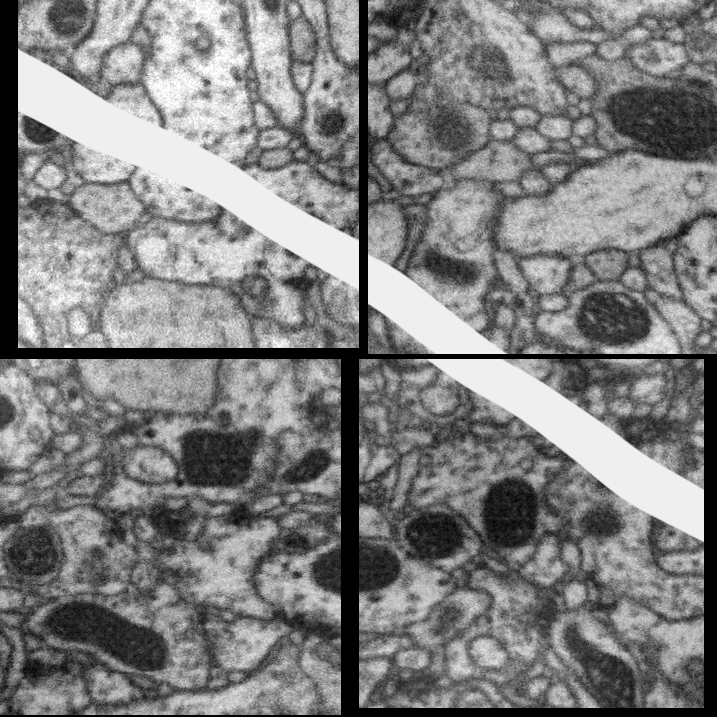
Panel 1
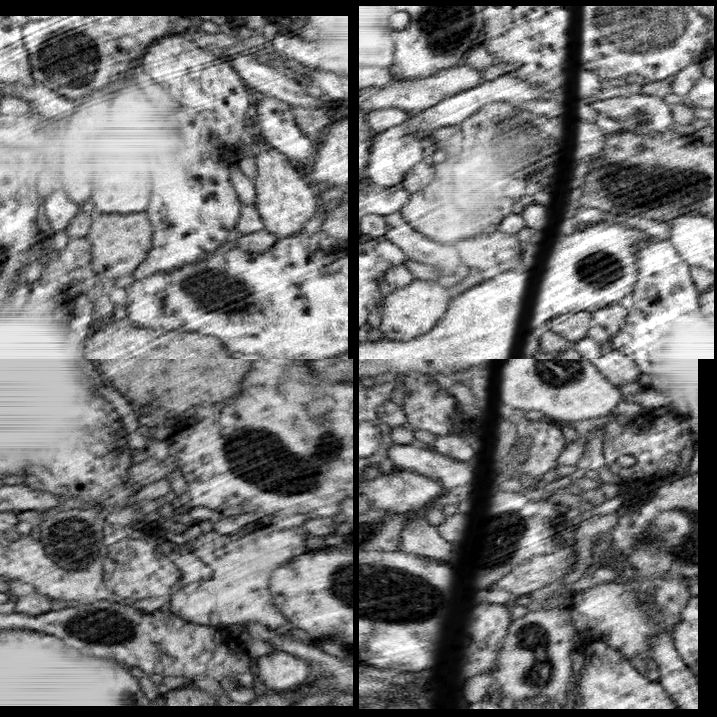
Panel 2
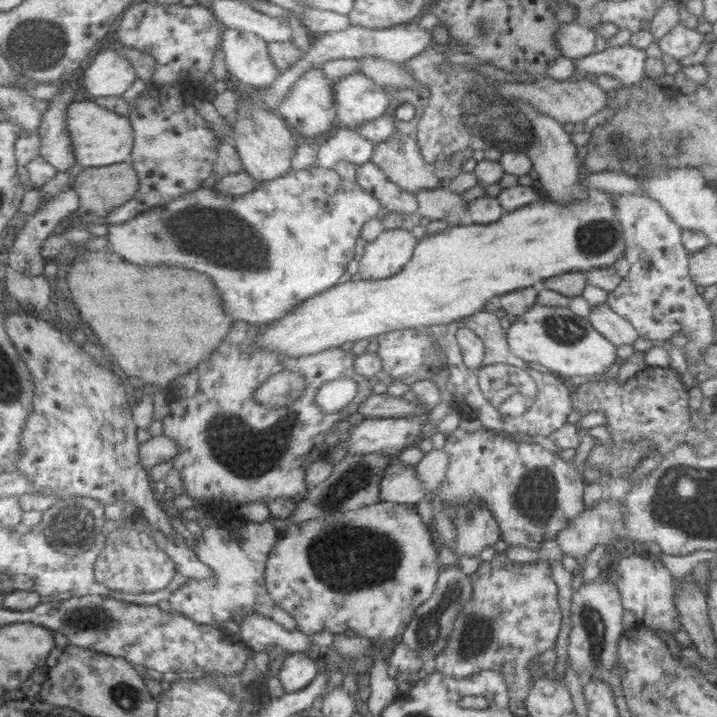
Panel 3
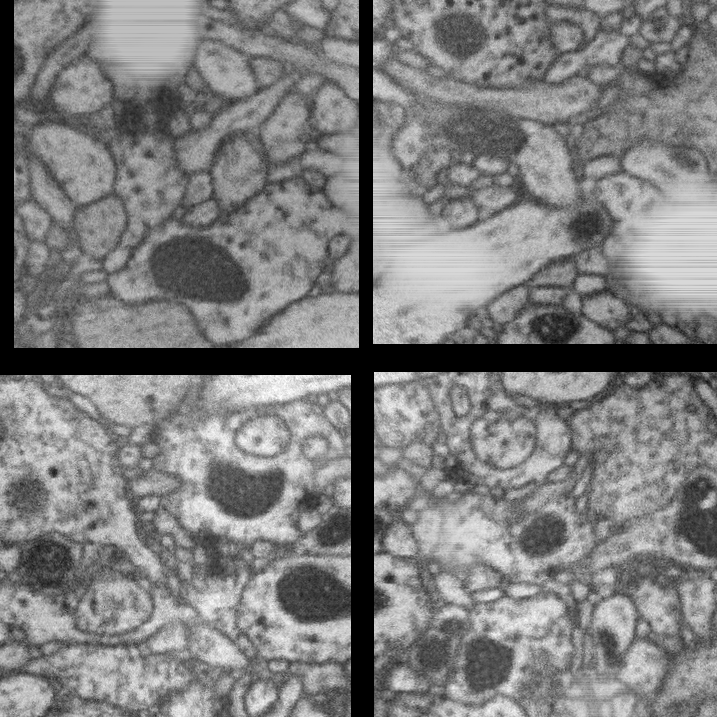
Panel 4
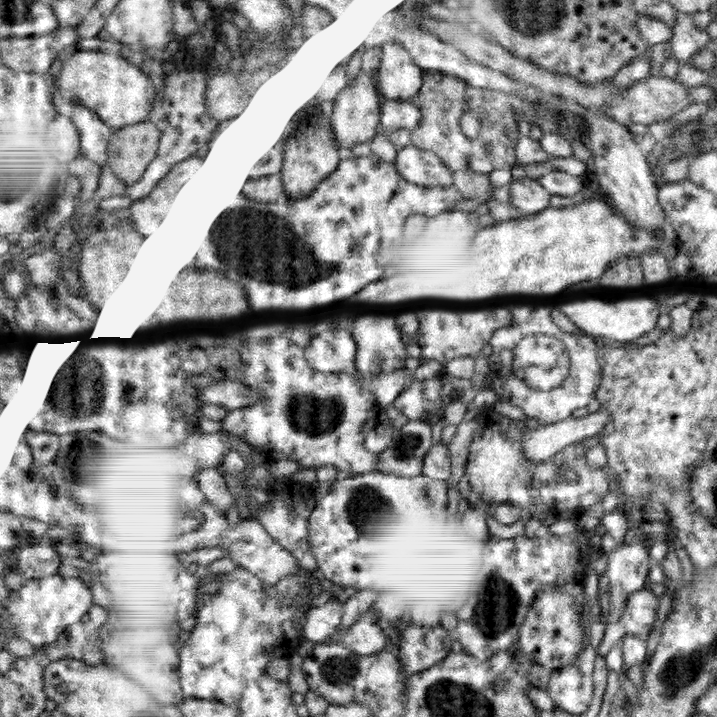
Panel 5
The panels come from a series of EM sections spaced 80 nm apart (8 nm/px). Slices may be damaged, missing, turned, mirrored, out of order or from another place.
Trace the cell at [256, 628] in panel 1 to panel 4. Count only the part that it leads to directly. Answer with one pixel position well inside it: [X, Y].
[263, 694]

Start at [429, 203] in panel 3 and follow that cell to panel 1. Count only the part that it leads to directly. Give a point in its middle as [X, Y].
[503, 161]

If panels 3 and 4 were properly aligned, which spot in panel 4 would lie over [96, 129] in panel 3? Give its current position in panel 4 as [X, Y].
[76, 157]

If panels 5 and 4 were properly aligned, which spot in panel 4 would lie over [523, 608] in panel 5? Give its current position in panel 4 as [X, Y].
[512, 661]

